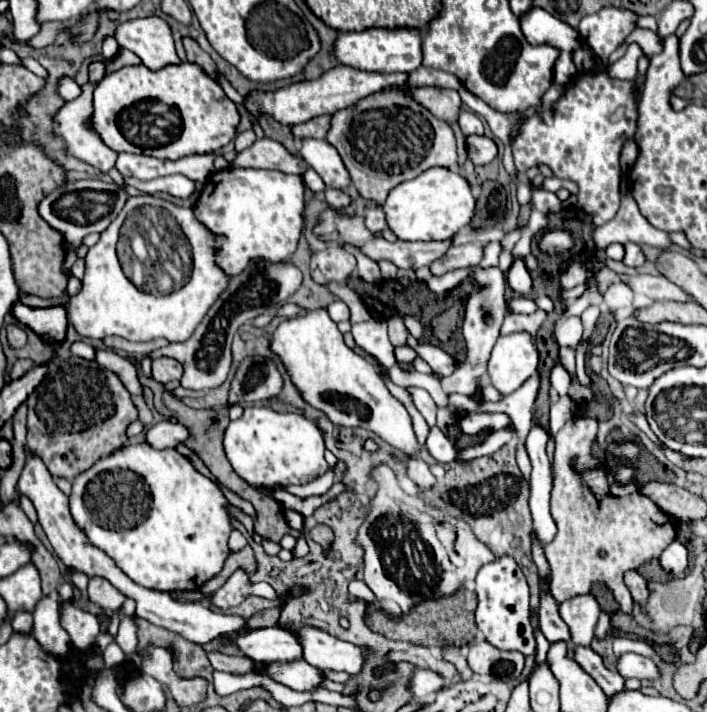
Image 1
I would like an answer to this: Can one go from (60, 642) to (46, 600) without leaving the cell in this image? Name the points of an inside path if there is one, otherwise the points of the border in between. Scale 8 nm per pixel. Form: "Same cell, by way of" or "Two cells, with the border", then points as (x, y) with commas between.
Same cell, by way of (49, 621)

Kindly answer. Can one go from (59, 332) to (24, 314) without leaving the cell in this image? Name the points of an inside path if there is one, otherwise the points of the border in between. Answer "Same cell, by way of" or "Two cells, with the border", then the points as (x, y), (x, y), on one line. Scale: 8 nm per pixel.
Same cell, by way of (44, 319)

